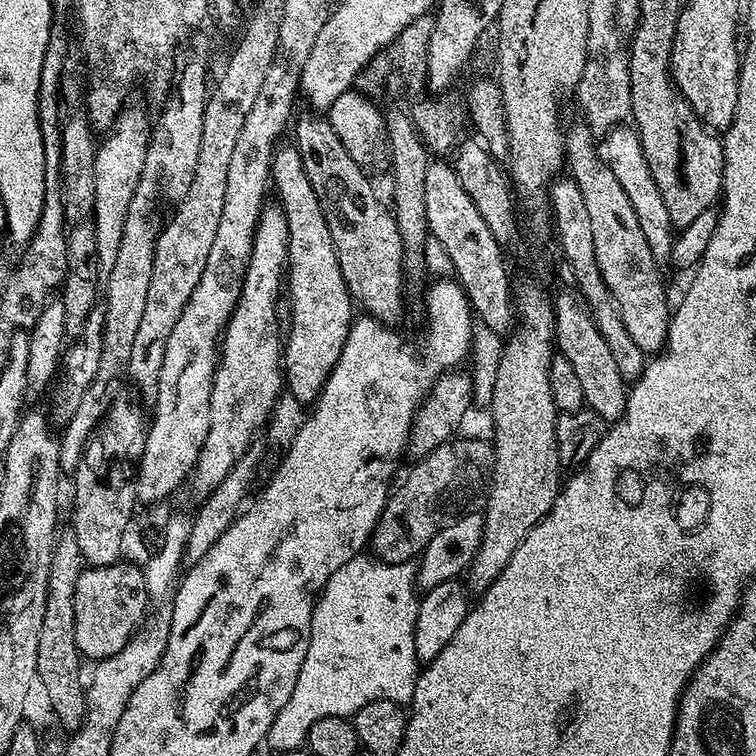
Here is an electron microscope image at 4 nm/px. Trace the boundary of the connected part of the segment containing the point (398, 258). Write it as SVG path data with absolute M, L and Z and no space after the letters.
M323 115L306 116L302 120L298 120L299 119L295 121L295 124L297 124L294 147L300 151L302 166L310 178L310 186L314 186L314 194L318 194L318 202L322 206L324 217L330 226L330 234L332 235L332 241L334 242L334 250L338 254L338 266L344 270L344 281L348 287L348 292L352 295L353 301L355 301L359 307L360 304L364 307L363 311L367 313L367 315L379 320L381 324L389 326L395 325L397 323L395 320L399 318L400 311L404 308L403 302L400 301L400 296L402 297L402 289L405 287L405 277L402 275L402 269L404 268L404 250L402 237L399 236L399 231L396 228L396 219L390 211L389 205L387 203L384 205L383 202L376 197L376 192L372 189L371 182L368 181L368 179L370 179L369 173L362 167L361 161L350 158L350 154L346 150L346 146L342 146L342 138L336 133L336 129L332 127L331 122Z

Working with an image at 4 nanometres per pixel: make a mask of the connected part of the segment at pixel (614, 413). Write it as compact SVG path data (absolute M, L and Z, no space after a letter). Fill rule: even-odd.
M561 291L560 297L555 297L552 313L556 319L554 344L559 355L570 362L582 385L585 405L598 414L606 422L615 422L623 416L628 405L629 385L618 374L618 366L610 354L610 346L606 346L606 338L598 330L598 326L585 308L584 304L571 291Z

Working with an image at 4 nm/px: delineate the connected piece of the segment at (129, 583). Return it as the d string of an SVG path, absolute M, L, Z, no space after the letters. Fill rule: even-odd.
M117 562L110 566L101 568L85 567L78 576L78 586L74 590L74 642L78 646L81 657L90 658L95 662L104 660L107 656L118 654L127 646L134 633L141 627L144 612L144 602L146 603L146 593L144 590L144 573L139 567L132 564Z

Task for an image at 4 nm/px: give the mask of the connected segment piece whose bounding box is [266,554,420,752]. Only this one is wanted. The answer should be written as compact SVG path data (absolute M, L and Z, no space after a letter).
M358 554L350 562L338 566L313 603L310 646L306 650L302 670L298 670L294 694L290 694L290 702L278 710L270 726L267 747L277 748L280 752L303 749L308 743L308 731L314 722L339 716L352 718L362 706L375 699L389 699L401 706L411 705L418 675L418 661L414 654L414 622L419 605L416 569L411 563L387 564L371 555Z

